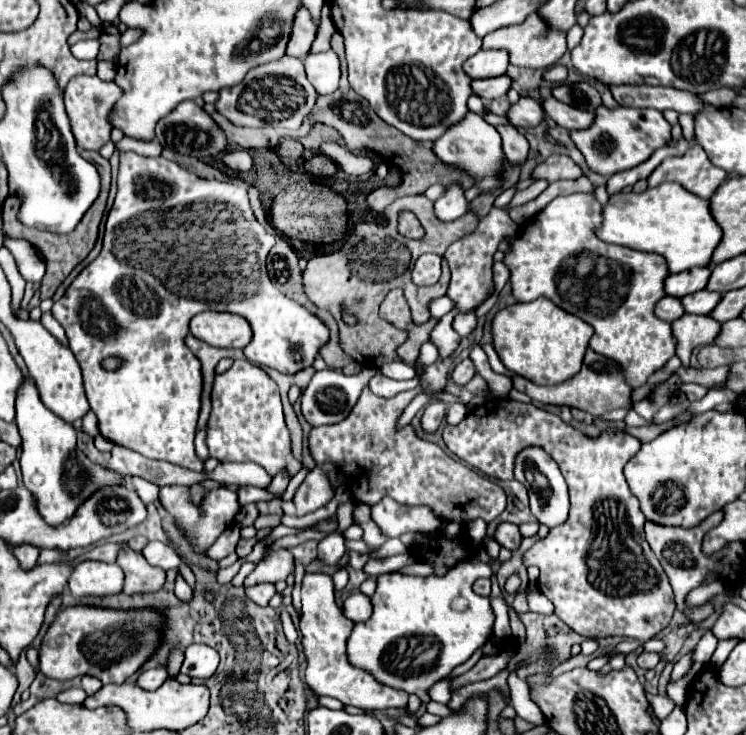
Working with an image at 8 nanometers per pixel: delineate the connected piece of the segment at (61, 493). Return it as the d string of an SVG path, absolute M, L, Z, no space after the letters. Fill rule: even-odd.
M24 378L24 382L16 392L16 424L22 436L20 466L24 486L36 496L38 510L46 520L46 524L58 526L70 520L76 508L94 490L108 484L124 484L124 480L118 474L106 470L100 464L90 462L82 452L78 452L76 446L78 430L72 424L66 424L62 418L54 416L54 412L42 404L38 388L32 378Z

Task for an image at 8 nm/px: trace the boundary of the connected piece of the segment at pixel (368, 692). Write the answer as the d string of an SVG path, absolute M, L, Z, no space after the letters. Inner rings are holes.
M306 574L302 582L302 608L300 608L300 632L302 644L308 658L306 684L320 696L332 696L346 706L358 706L364 710L386 710L404 708L408 704L408 694L396 688L388 688L376 682L368 672L354 668L346 658L346 638L352 632L354 622L348 620L336 606L334 584L326 574Z

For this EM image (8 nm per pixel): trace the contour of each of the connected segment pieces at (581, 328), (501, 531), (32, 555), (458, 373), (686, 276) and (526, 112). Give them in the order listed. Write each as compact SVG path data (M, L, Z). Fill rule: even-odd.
M546 298L520 302L504 308L492 322L494 348L504 366L540 386L554 386L580 372L582 360L592 338L592 328L574 314L564 312Z
M500 524L494 534L494 540L508 550L516 550L522 542L522 534L516 524Z
M18 544L18 548L14 548L16 558L20 560L22 568L32 568L36 566L36 558L38 558L40 548L34 548L32 544Z
M464 358L464 360L452 370L452 378L454 378L458 384L470 382L474 374L476 374L476 368L474 368L474 364L472 364L470 358Z
M692 268L680 274L670 274L666 278L666 294L670 296L686 296L698 290L704 290L710 278L710 268Z
M524 96L520 98L506 114L516 128L530 128L538 126L544 120L544 108L542 108L542 98L530 98Z

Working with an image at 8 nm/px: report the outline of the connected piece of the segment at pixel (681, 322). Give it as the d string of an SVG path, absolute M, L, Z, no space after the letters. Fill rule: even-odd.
M684 314L676 322L672 322L674 336L678 340L678 358L683 366L689 366L690 354L700 344L714 344L718 338L722 324L712 316L698 316L698 314Z

